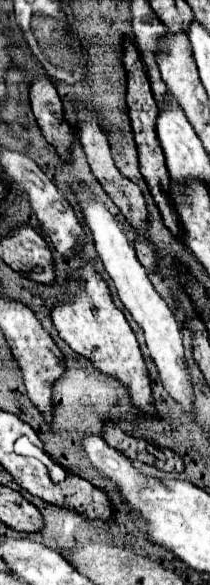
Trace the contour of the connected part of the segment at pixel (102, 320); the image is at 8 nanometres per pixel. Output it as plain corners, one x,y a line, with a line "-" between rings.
88,261
84,267
80,267
80,275
86,281
86,287
82,289
78,281
72,281
70,277
66,279
68,287
68,301
60,301
52,309
52,321
58,329
58,335
76,351
78,355
84,355
104,371
106,375
112,375
120,379
132,395
132,403
142,411
142,413
152,413
152,395
150,395
150,379
146,371
144,357
140,353
138,341
124,317
124,313
114,305
112,293
102,279
100,271
96,269
94,261

